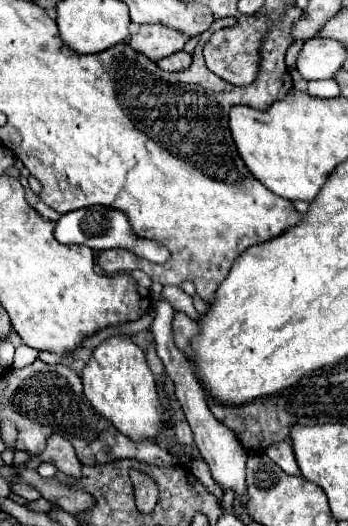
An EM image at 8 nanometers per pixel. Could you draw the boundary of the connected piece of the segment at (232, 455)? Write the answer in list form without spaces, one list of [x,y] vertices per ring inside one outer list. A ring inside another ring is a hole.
[[[159,299],[155,303],[157,307],[157,315],[151,323],[151,333],[155,337],[155,343],[157,343],[157,355],[161,357],[163,365],[165,365],[165,371],[169,373],[169,377],[173,379],[175,383],[175,395],[177,395],[177,401],[181,403],[183,407],[183,413],[185,413],[185,419],[187,423],[191,425],[191,431],[193,431],[193,437],[195,437],[195,445],[201,453],[201,457],[207,461],[209,469],[211,469],[211,475],[213,475],[213,481],[223,489],[223,491],[231,491],[235,493],[235,497],[241,501],[241,505],[247,505],[249,497],[247,497],[247,487],[245,487],[245,461],[247,461],[247,451],[239,445],[239,441],[235,439],[235,435],[223,425],[219,423],[213,413],[209,411],[207,407],[207,399],[203,395],[203,389],[201,385],[197,383],[195,375],[191,373],[191,365],[187,363],[185,355],[175,347],[173,343],[173,335],[171,335],[171,321],[173,321],[173,315],[175,315],[175,309],[165,301],[165,299]]]

